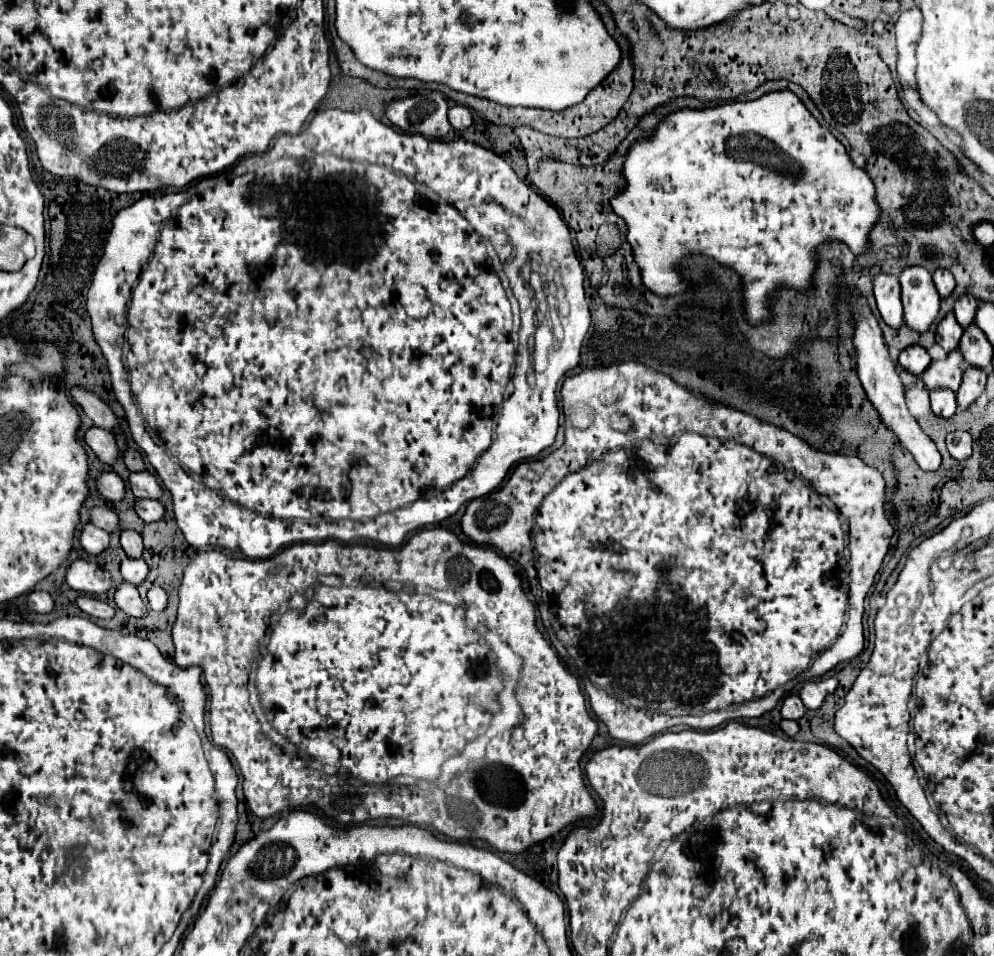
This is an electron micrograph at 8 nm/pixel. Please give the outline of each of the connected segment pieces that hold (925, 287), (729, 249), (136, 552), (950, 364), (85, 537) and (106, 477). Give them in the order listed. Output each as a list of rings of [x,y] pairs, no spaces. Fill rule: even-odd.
[[[922,266],[904,268],[900,274],[900,286],[906,326],[926,332],[940,308],[940,296],[932,284],[932,274]]]
[[[790,90],[770,92],[770,94],[764,94],[764,96],[760,96],[756,100],[748,100],[748,102],[726,102],[722,106],[708,108],[708,110],[682,108],[682,110],[670,114],[664,122],[660,122],[656,134],[650,140],[640,140],[632,146],[632,150],[628,152],[626,164],[624,164],[624,178],[628,182],[628,188],[618,198],[612,200],[612,208],[628,224],[626,240],[632,244],[632,250],[636,252],[636,264],[640,264],[640,270],[644,276],[644,286],[660,296],[674,296],[674,294],[688,290],[690,286],[682,278],[682,274],[678,272],[676,266],[682,262],[684,256],[702,252],[710,258],[716,258],[720,264],[734,268],[742,276],[742,280],[744,280],[744,310],[746,310],[746,320],[750,324],[764,324],[766,318],[772,316],[770,308],[768,308],[768,300],[770,300],[770,292],[776,290],[776,284],[786,284],[796,290],[802,290],[810,284],[808,280],[810,280],[810,274],[816,270],[816,260],[818,260],[816,248],[820,244],[824,244],[826,240],[838,238],[838,240],[846,242],[854,254],[864,254],[866,244],[868,244],[866,242],[868,232],[872,230],[872,224],[876,224],[876,220],[880,218],[880,208],[876,208],[876,204],[874,204],[876,188],[874,188],[870,176],[852,164],[846,148],[826,128],[822,128],[818,124],[818,120],[804,108],[800,98],[796,98]]]
[[[124,528],[120,532],[120,546],[124,548],[124,552],[132,558],[140,558],[142,556],[142,536],[136,532],[136,530],[130,530],[130,528]]]
[[[956,348],[944,360],[932,362],[924,370],[922,382],[930,390],[934,390],[934,388],[952,388],[956,392],[960,388],[960,380],[962,380],[964,368],[966,368],[966,362],[964,362],[960,350]]]
[[[90,522],[82,526],[82,530],[80,530],[80,546],[82,546],[88,554],[92,554],[92,556],[100,554],[100,552],[104,552],[104,550],[108,548],[108,544],[110,544],[110,536],[108,536],[106,530],[96,528],[96,526],[90,524]]]
[[[104,472],[96,478],[96,490],[108,502],[118,502],[124,498],[124,480],[116,472]]]

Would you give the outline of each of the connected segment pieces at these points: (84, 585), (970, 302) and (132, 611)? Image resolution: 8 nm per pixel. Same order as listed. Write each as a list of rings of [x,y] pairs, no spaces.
[[[74,560],[66,572],[66,584],[84,594],[104,594],[112,586],[112,578],[96,562]]]
[[[962,294],[956,302],[954,302],[954,314],[956,314],[956,320],[962,328],[966,328],[968,324],[974,322],[974,314],[976,314],[976,308],[978,308],[978,300],[972,296],[972,294]]]
[[[122,582],[122,584],[116,588],[116,592],[114,592],[114,602],[116,602],[116,606],[118,606],[122,612],[126,612],[126,614],[130,614],[130,616],[136,616],[136,618],[146,616],[146,612],[148,612],[148,606],[146,606],[144,600],[140,598],[136,586],[132,586],[132,584],[128,584],[128,582]]]

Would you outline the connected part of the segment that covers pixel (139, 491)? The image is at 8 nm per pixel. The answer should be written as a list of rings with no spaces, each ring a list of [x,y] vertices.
[[[130,472],[128,476],[130,480],[130,490],[134,492],[136,498],[154,498],[158,500],[162,496],[162,488],[156,480],[156,476],[152,476],[150,472]]]

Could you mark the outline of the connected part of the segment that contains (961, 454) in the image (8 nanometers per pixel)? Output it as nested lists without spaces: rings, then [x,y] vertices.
[[[952,430],[946,436],[946,446],[956,460],[966,460],[972,456],[972,436],[964,430]]]

